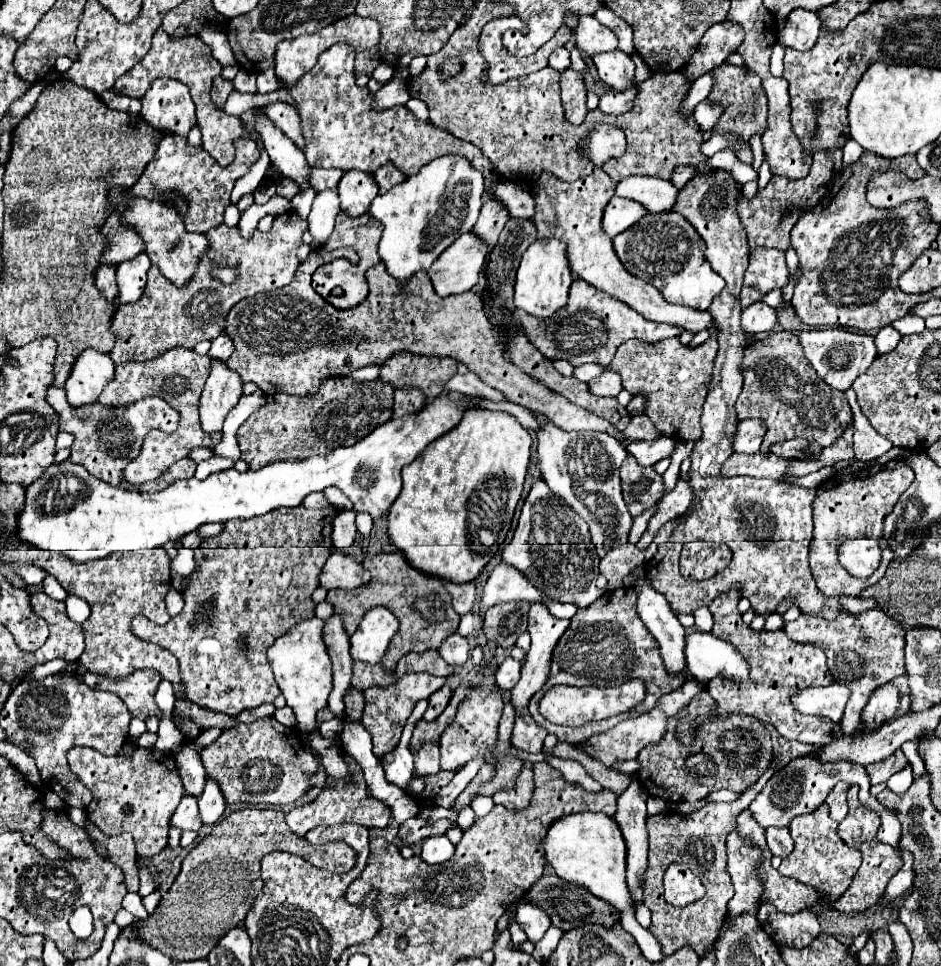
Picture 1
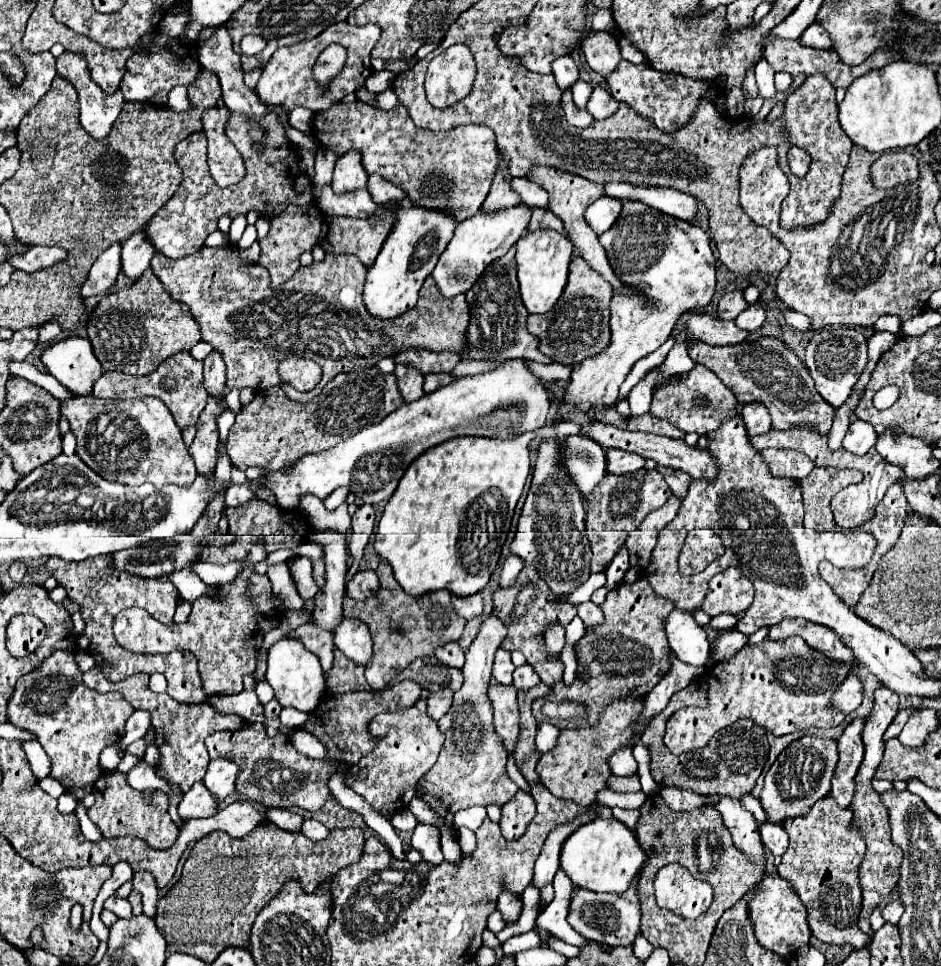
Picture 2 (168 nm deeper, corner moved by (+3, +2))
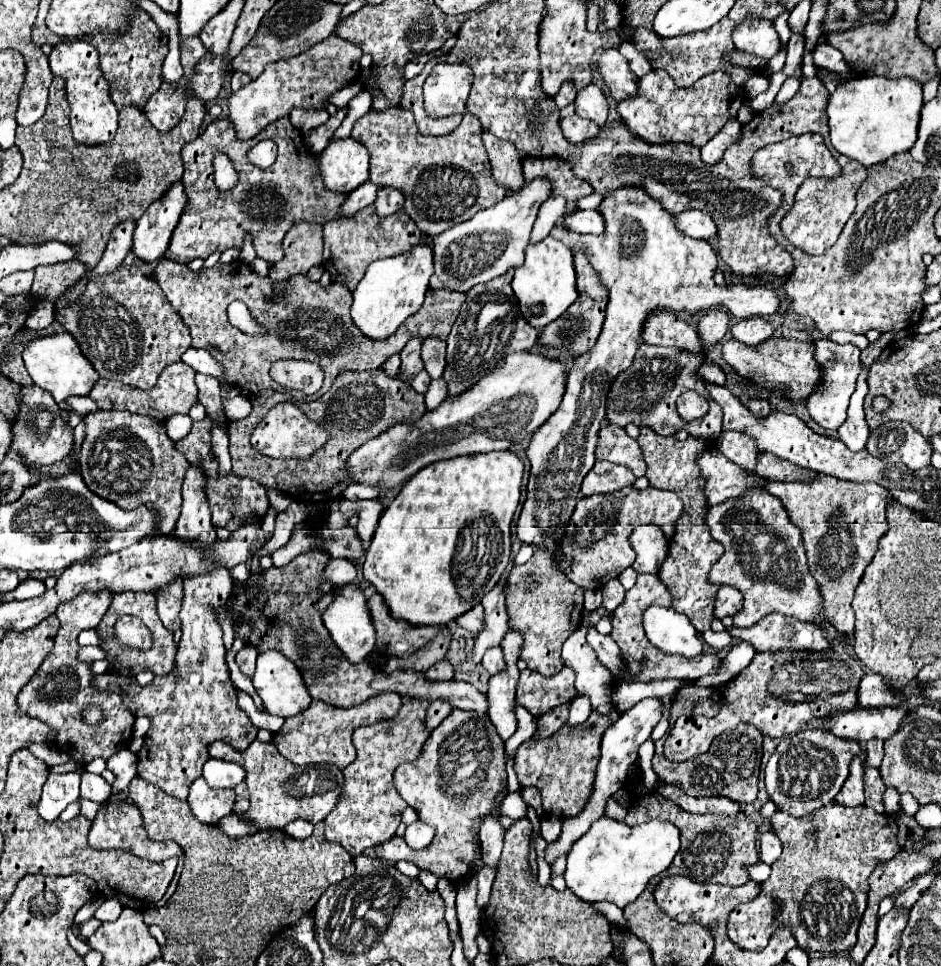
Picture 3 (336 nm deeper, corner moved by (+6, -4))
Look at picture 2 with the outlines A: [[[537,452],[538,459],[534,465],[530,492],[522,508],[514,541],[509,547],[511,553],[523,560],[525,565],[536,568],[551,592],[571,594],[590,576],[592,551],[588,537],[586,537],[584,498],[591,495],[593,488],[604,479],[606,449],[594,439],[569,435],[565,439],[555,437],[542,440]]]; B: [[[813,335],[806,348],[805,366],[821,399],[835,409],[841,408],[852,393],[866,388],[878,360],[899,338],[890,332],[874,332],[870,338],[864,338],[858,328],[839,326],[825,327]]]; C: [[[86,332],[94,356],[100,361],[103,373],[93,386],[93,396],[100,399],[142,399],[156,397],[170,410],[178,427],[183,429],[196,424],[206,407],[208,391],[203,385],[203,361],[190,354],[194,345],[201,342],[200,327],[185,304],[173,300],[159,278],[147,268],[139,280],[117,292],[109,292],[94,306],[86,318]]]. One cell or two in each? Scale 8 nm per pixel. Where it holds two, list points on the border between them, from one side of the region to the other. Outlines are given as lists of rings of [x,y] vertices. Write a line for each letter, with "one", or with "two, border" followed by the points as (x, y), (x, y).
A: two, border (563, 439), (560, 449), (560, 463), (583, 498)
B: two, border (867, 338), (866, 365), (852, 387), (853, 392)
C: two, border (189, 352), (178, 351), (169, 355), (146, 375), (116, 370), (103, 372)

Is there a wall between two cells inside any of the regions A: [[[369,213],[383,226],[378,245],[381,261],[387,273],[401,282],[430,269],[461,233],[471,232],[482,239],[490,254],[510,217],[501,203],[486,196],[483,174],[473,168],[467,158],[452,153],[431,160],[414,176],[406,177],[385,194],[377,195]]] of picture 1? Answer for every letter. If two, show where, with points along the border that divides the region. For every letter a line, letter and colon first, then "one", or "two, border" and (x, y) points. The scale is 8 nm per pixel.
A: two, border (485, 195), (476, 221), (470, 231)

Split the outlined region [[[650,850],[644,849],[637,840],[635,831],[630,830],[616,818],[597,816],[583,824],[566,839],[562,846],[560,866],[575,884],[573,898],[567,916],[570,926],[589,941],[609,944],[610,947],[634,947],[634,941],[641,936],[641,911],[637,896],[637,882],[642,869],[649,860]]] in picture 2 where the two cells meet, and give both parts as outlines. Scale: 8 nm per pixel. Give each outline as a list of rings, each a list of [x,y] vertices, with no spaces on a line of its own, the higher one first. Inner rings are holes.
[[[597,816],[595,820],[575,829],[566,839],[562,846],[560,866],[575,887],[597,893],[623,893],[639,877],[650,854],[650,850],[638,843],[635,831],[623,822],[614,817]]]
[[[636,877],[630,888],[623,893],[597,893],[575,887],[567,916],[570,926],[589,941],[609,944],[610,947],[634,947],[634,941],[641,936],[641,911],[637,896]]]

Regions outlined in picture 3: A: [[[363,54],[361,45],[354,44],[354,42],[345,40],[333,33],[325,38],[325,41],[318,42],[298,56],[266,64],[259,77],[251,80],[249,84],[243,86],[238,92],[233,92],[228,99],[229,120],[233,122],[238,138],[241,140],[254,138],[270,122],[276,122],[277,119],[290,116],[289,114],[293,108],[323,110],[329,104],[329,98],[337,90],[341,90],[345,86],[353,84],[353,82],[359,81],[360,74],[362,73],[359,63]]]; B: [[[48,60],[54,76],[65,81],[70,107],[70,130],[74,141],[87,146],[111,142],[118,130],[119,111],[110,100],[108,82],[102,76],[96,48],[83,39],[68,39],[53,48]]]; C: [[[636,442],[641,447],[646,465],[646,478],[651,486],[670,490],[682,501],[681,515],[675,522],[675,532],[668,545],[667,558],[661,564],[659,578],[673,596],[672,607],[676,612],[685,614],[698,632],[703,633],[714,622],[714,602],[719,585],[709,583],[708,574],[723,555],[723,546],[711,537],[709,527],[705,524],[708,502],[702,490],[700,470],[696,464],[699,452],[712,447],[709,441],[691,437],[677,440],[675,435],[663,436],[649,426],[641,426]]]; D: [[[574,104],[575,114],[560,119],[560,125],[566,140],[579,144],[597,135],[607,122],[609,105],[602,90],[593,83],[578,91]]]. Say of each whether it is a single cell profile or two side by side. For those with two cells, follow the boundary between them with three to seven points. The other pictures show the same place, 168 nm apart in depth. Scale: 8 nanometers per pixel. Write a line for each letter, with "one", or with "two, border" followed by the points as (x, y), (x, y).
A: one
B: one
C: one
D: two, border (575, 113), (583, 118), (588, 118), (599, 127)

